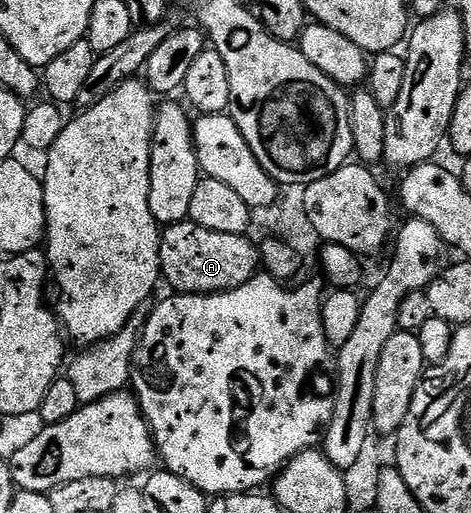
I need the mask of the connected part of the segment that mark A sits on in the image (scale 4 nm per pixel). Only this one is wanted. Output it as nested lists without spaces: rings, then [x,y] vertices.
[[[189,219],[167,225],[161,230],[162,246],[160,247],[160,263],[162,264],[162,277],[171,285],[171,290],[180,293],[223,293],[229,289],[240,287],[254,278],[259,272],[259,246],[249,241],[249,236],[237,233],[228,235],[220,231],[208,231]]]

